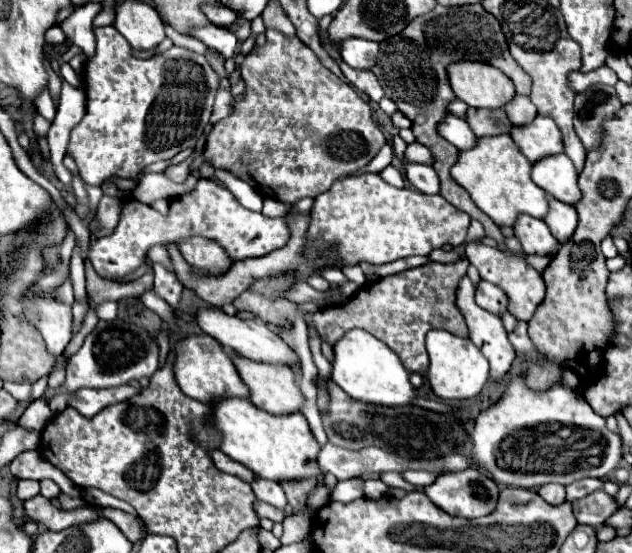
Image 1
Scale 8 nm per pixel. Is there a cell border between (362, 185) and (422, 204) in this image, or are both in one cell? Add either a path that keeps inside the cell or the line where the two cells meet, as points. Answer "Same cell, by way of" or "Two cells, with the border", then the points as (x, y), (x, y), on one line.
Same cell, by way of (371, 205), (388, 211)

